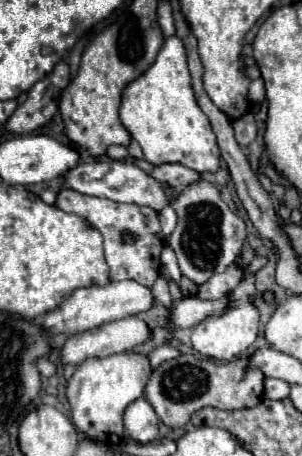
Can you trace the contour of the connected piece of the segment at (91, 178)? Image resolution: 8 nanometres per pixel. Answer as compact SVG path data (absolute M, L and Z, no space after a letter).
M109 159L109 161L95 161L95 163L79 163L67 173L63 173L63 187L91 197L111 199L117 203L135 203L141 207L151 207L155 211L161 211L165 205L171 203L171 195L169 197L165 195L167 187L163 183L157 183L153 177L149 177L131 161Z

